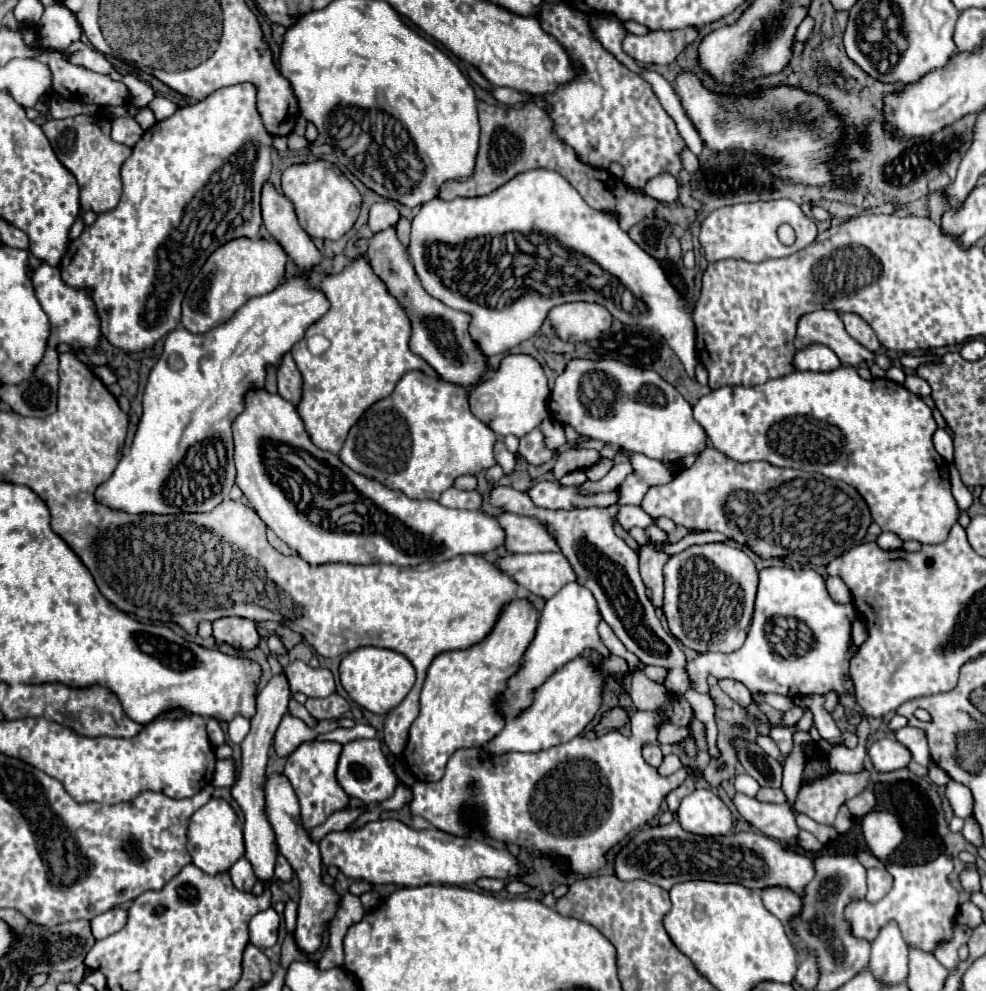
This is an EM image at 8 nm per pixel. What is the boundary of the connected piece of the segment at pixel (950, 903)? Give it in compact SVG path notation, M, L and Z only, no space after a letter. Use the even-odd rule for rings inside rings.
M939 855L935 861L925 865L888 864L887 871L895 877L893 889L879 899L877 903L869 903L867 899L853 899L843 915L851 927L851 933L857 939L865 939L873 943L879 931L895 921L901 929L905 943L913 949L921 949L925 953L933 953L939 943L953 939L953 925L959 909L957 889L949 883L949 873L953 871L953 861L947 855Z

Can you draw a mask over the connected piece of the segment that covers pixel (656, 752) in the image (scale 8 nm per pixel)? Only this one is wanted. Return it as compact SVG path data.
M651 743L643 745L643 759L645 759L649 765L653 765L653 767L659 767L659 763L661 763L661 759L663 759L663 755L661 755L661 749L659 749L657 745L651 745Z

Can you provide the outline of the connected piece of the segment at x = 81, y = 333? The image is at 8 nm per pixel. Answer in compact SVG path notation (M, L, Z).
M41 263L37 269L33 269L31 283L35 289L37 301L41 303L43 311L49 317L49 339L47 339L49 347L55 347L59 343L67 343L73 349L83 349L83 347L95 349L95 347L99 347L103 335L101 335L99 313L97 313L97 307L95 307L93 297L91 297L91 289L69 287L61 279L61 269L51 267L47 263Z

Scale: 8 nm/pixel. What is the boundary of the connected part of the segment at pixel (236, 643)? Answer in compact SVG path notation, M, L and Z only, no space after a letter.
M221 617L213 621L213 637L221 643L231 643L237 649L253 649L261 639L255 621L243 617Z

